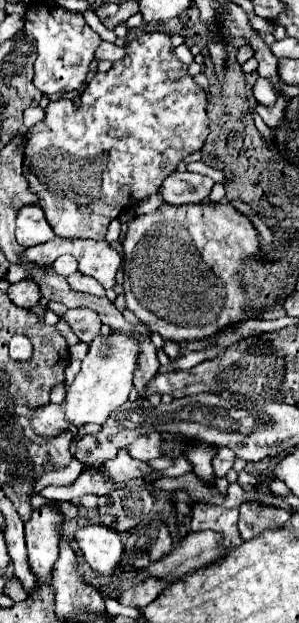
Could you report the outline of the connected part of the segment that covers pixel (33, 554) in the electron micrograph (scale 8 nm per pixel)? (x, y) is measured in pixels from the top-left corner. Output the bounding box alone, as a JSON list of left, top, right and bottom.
[26,507,62,581]

